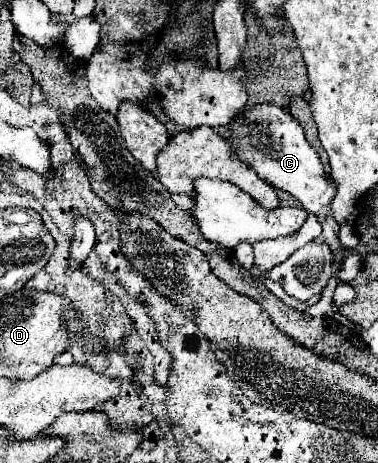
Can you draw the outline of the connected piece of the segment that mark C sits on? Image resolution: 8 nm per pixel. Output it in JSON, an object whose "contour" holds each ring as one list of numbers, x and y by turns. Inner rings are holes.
{"contour":[[273,103,253,105,249,111,243,109,237,115,227,135,233,137,233,149,237,151,237,155,241,155,241,159,245,159,245,163,249,163,263,181,291,193,295,199,299,199,299,203,307,211,315,213,321,219,323,225,321,237,331,247,337,269,341,271,341,263,345,261,349,249,343,247,343,243,339,241,339,225,331,217,331,209,329,209,337,193,337,183,333,183,333,179,323,171,323,163,319,155,307,143,299,123,291,117,291,113]]}

